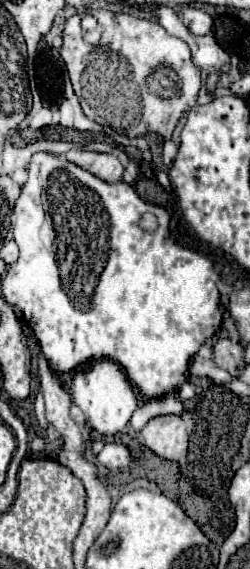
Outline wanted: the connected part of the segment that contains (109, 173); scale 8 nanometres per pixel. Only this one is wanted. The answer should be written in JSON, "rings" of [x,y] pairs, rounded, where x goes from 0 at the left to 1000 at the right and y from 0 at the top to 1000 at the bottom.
{"rings":[[[280,264],[264,281],[352,299],[384,313],[416,320],[480,320],[496,292],[472,285],[456,271],[392,271],[392,267],[336,267],[336,264]]]}

